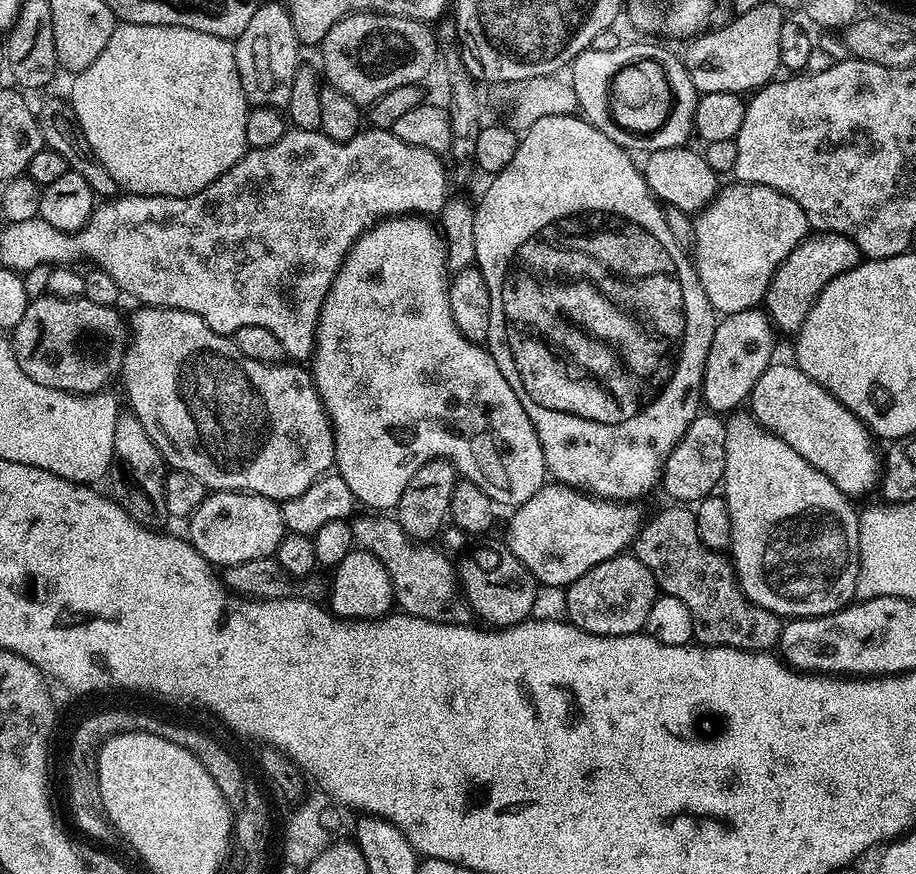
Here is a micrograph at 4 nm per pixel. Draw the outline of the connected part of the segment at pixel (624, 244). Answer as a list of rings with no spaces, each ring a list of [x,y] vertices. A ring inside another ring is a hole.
[[[579,115],[540,117],[529,125],[523,135],[520,136],[518,154],[514,154],[510,166],[506,166],[501,172],[495,173],[489,179],[492,181],[489,182],[488,189],[481,194],[480,201],[477,199],[474,204],[476,210],[474,214],[475,267],[479,268],[480,273],[486,278],[486,286],[490,290],[490,330],[486,341],[488,353],[494,358],[494,362],[498,362],[498,370],[502,370],[502,378],[506,378],[506,382],[510,382],[510,390],[514,390],[514,394],[518,394],[518,402],[522,402],[522,410],[526,410],[526,414],[538,434],[538,442],[542,446],[547,475],[553,481],[565,484],[567,488],[574,488],[576,491],[583,492],[593,498],[611,502],[636,502],[639,496],[646,495],[655,484],[657,487],[661,483],[664,463],[670,454],[670,450],[674,450],[674,446],[680,441],[682,434],[686,434],[690,422],[694,422],[694,418],[698,415],[696,403],[699,405],[702,400],[706,354],[710,350],[710,342],[714,338],[714,330],[718,323],[718,314],[710,306],[710,302],[706,298],[706,290],[702,290],[702,282],[698,278],[689,253],[677,242],[674,234],[670,234],[670,226],[666,226],[663,207],[652,195],[647,182],[644,181],[644,173],[638,167],[637,161],[635,164],[631,159],[635,160],[625,149],[619,148],[614,142],[610,142],[610,138],[606,138],[606,134],[602,134],[602,130],[598,130]]]

